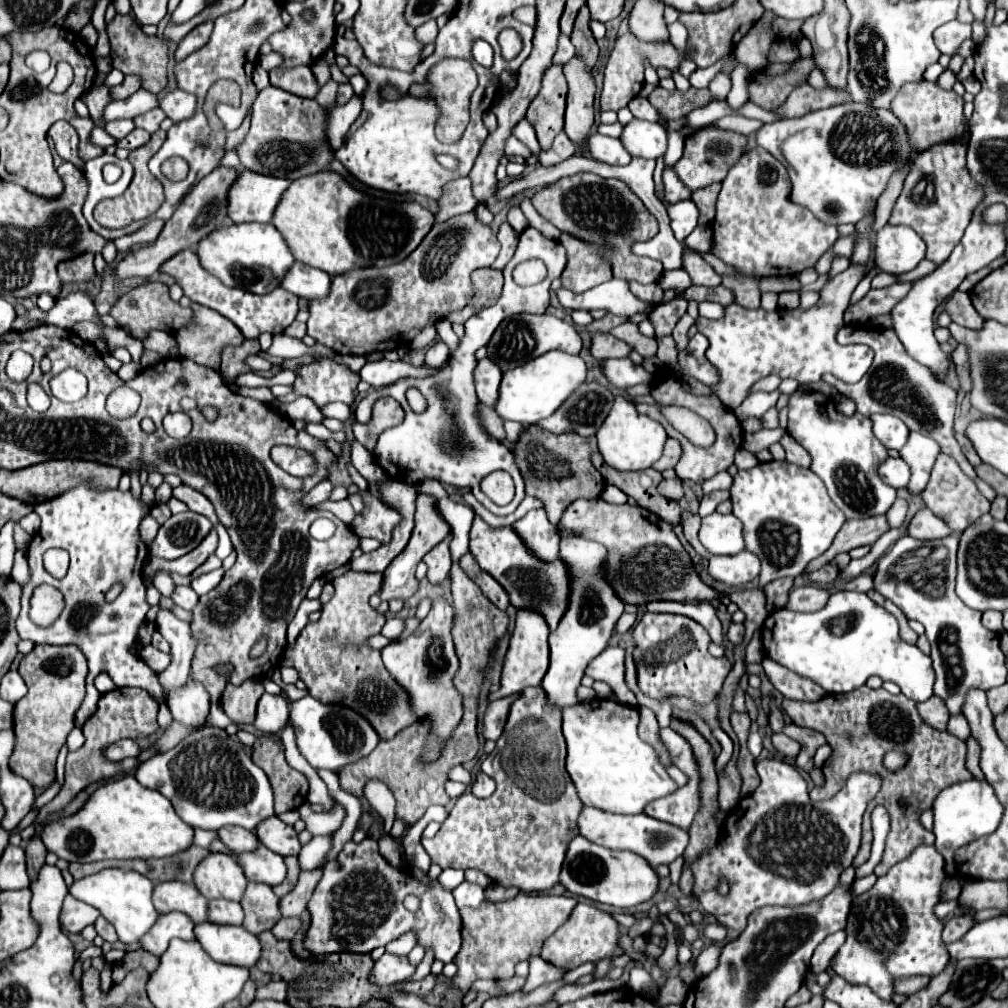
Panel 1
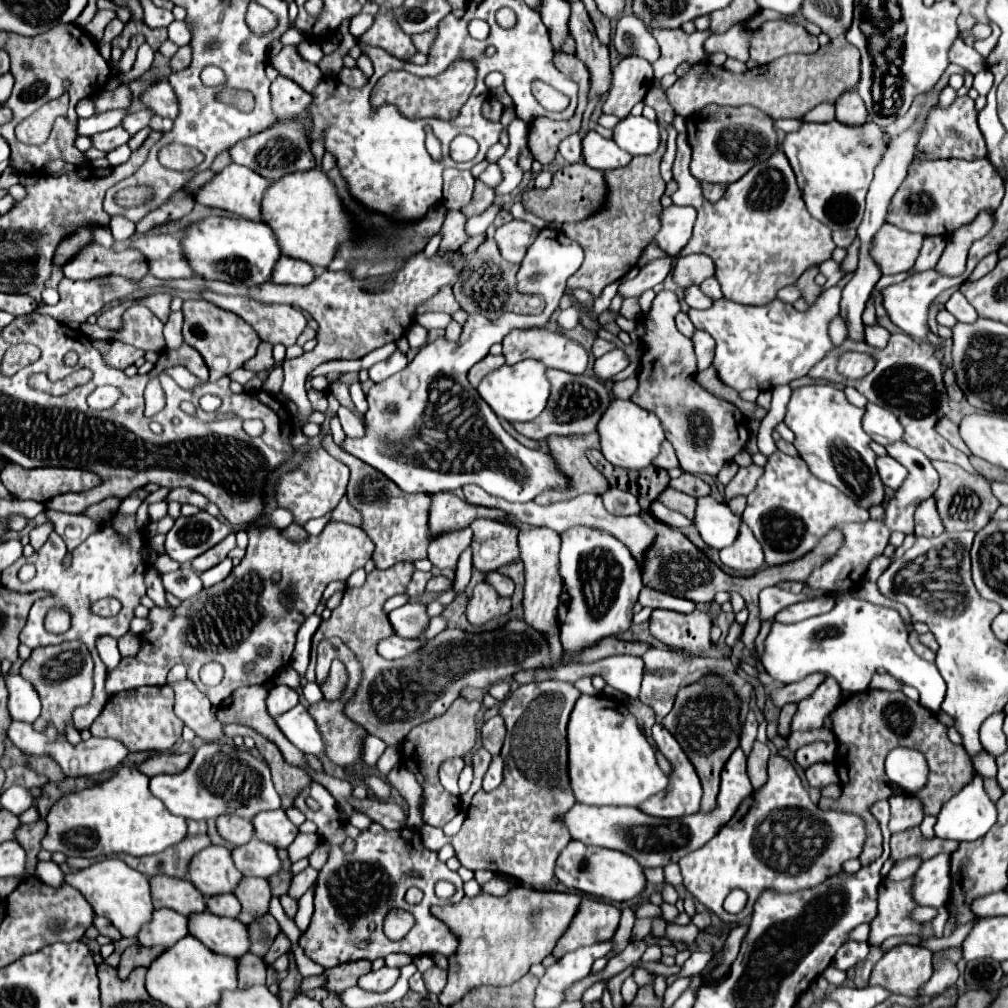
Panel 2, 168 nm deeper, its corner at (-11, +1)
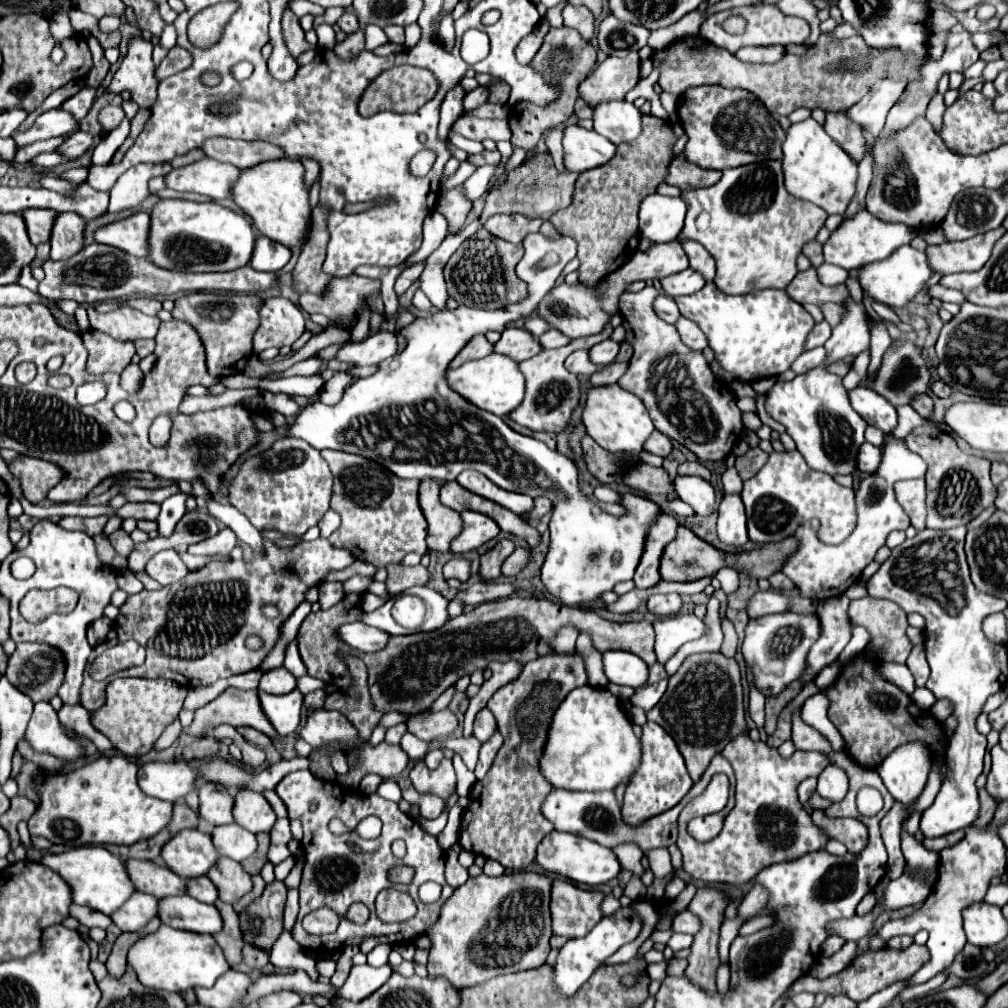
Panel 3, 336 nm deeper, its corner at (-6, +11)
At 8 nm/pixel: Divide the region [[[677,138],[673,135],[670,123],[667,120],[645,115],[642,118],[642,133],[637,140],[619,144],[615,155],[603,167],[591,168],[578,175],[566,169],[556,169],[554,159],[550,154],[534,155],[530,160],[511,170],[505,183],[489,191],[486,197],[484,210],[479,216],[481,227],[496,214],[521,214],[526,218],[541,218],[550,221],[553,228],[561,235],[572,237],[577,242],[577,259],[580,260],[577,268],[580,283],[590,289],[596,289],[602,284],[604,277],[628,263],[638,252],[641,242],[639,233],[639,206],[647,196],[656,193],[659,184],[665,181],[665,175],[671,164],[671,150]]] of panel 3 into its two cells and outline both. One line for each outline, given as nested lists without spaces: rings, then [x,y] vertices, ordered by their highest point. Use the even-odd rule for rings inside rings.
[[[645,115],[642,133],[637,140],[619,144],[611,161],[603,167],[580,173],[570,206],[549,219],[559,234],[570,236],[577,242],[580,283],[590,289],[598,288],[598,282],[600,286],[604,277],[628,263],[640,250],[639,206],[665,181],[676,141],[669,121]]]
[[[550,154],[534,155],[530,160],[525,160],[521,166],[511,170],[505,183],[499,189],[489,191],[484,210],[478,221],[481,227],[484,227],[490,217],[505,213],[521,214],[526,218],[541,218],[542,221],[549,221],[554,213],[570,206],[578,178],[577,172],[556,169],[554,159]]]

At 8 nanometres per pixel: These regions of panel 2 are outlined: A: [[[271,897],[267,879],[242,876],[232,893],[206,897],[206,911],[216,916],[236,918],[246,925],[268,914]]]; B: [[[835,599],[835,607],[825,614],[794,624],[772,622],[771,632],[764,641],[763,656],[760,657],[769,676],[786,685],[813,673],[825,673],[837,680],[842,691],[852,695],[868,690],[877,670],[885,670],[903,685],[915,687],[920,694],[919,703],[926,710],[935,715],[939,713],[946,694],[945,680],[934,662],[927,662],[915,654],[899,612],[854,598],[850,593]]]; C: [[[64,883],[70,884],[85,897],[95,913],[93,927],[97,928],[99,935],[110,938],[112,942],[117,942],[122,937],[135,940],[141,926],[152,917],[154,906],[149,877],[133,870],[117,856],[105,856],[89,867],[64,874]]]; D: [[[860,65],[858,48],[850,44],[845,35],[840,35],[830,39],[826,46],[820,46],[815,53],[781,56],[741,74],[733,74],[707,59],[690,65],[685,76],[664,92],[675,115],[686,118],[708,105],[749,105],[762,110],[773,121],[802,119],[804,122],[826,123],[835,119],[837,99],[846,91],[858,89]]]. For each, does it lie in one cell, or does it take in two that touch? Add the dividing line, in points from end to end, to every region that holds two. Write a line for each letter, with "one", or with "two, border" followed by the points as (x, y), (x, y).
A: two, border (232, 892), (240, 904), (237, 918)
B: one
C: two, border (95, 916), (103, 915), (122, 936)
D: two, border (834, 105), (826, 101), (819, 103), (802, 119)

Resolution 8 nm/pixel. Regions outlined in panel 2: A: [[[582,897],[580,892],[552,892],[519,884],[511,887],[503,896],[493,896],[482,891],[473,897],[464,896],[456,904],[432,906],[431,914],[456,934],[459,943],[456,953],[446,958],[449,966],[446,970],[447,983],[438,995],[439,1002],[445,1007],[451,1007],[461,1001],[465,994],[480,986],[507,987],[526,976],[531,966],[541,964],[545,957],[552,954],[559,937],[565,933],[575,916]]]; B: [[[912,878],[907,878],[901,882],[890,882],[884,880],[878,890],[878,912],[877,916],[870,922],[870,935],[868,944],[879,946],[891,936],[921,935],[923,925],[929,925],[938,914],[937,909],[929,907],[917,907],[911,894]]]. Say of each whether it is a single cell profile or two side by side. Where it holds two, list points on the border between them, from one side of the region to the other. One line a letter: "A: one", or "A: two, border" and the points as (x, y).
A: one
B: two, border (916, 906), (908, 916), (923, 924)

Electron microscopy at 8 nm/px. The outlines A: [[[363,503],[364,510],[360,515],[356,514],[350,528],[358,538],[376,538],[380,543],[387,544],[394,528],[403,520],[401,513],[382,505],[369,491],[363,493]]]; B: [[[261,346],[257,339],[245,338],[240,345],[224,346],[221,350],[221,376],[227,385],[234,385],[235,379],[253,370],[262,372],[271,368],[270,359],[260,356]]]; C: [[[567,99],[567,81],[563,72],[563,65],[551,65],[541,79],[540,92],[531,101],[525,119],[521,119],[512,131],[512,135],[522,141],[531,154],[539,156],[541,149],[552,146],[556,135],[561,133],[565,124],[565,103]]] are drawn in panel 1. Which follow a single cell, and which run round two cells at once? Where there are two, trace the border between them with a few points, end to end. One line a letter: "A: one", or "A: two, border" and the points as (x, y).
A: one
B: two, border (259, 355), (257, 353), (249, 355), (244, 360), (251, 369)
C: two, border (525, 119), (533, 127), (541, 148)

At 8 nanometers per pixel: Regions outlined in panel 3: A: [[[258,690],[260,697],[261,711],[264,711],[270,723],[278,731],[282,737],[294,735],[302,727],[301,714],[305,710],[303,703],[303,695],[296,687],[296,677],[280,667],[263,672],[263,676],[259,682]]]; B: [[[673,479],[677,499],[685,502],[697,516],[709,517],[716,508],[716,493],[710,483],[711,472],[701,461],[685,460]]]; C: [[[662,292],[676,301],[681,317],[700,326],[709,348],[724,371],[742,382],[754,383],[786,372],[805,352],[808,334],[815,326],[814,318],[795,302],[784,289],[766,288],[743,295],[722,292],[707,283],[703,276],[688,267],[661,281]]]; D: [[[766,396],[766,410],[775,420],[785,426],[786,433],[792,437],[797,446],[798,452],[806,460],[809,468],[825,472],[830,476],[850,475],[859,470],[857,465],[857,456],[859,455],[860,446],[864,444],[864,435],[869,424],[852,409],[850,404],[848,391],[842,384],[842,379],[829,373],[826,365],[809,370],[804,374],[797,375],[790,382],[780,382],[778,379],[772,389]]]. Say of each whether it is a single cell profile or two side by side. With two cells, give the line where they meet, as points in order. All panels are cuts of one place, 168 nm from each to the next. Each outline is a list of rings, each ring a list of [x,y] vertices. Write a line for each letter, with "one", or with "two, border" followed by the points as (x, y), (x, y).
A: two, border (296, 688), (288, 693), (280, 694), (268, 693), (266, 691), (259, 692)
B: two, border (677, 476), (698, 475), (708, 481)
C: two, border (707, 283), (693, 293), (677, 295), (672, 298)
D: one

